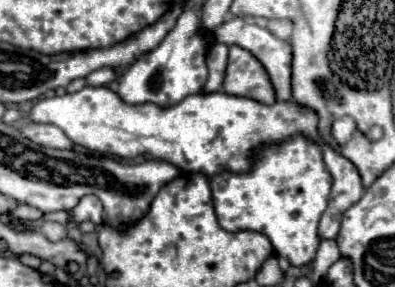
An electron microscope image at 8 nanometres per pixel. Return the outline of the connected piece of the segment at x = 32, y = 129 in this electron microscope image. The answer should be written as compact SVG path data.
M22 122L20 126L20 132L40 144L40 146L52 146L52 148L68 148L72 150L74 148L74 142L56 126L46 126L46 124L34 124L34 122Z

